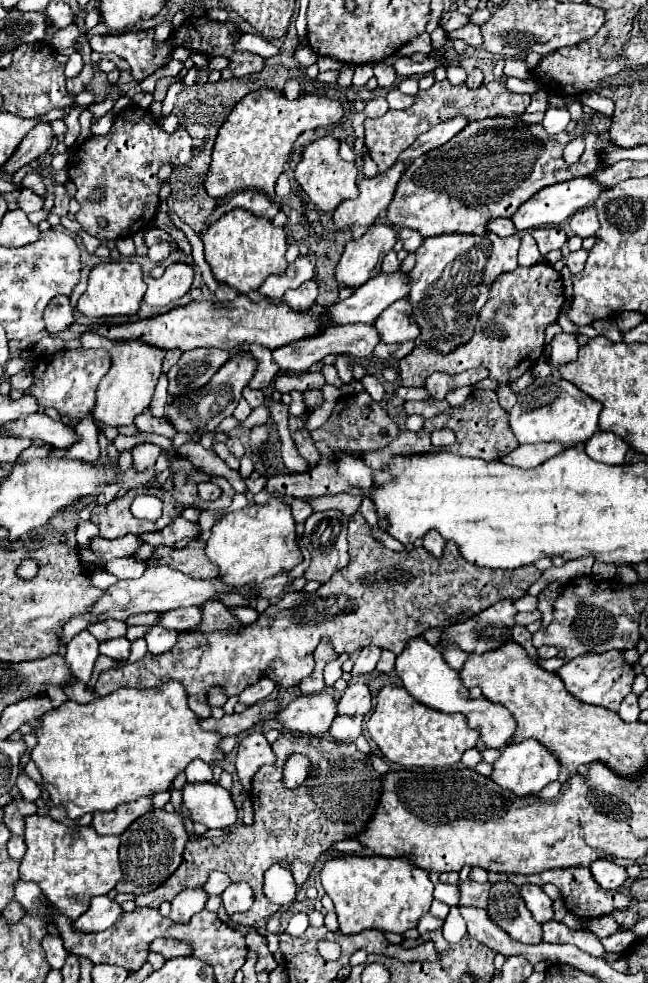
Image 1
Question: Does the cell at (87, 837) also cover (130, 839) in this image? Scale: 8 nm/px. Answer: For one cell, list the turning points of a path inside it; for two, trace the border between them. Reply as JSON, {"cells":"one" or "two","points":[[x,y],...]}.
{"cells":"two","points":[[115,889],[116,885],[118,885],[118,883],[122,880],[123,877],[118,853],[120,846],[120,836]]}

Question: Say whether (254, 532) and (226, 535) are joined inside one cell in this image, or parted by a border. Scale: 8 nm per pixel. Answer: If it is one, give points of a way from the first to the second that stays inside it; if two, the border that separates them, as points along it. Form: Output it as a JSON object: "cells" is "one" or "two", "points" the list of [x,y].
{"cells":"one","points":[[240,532]]}

